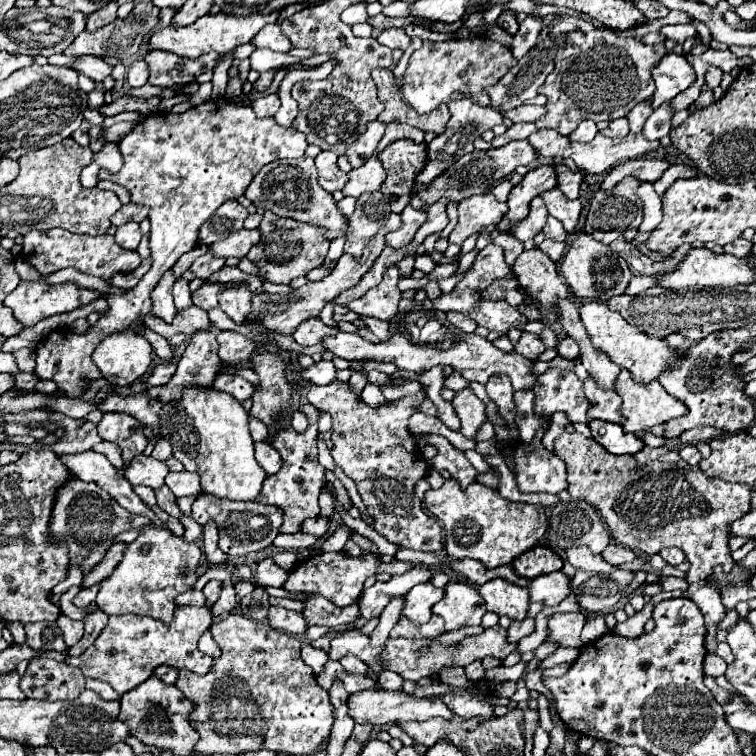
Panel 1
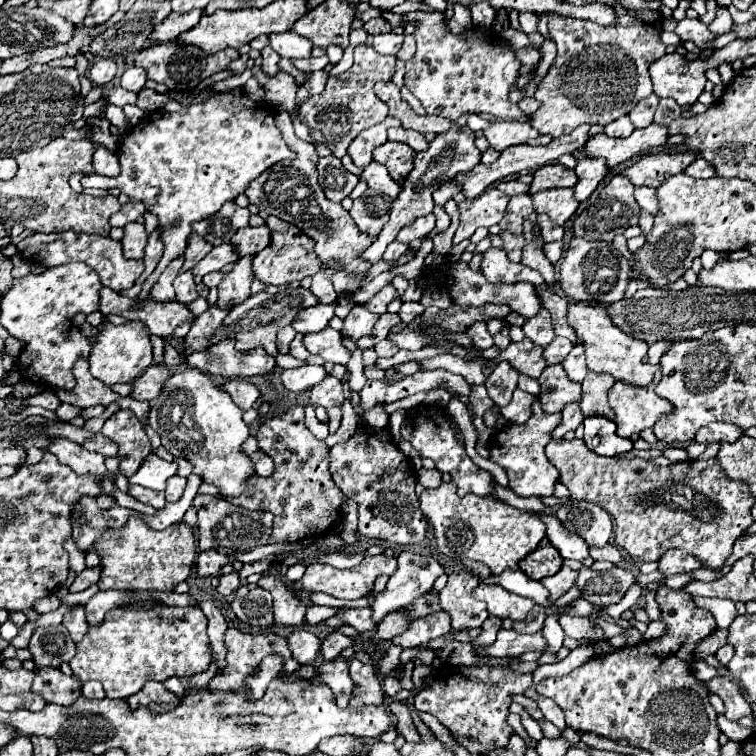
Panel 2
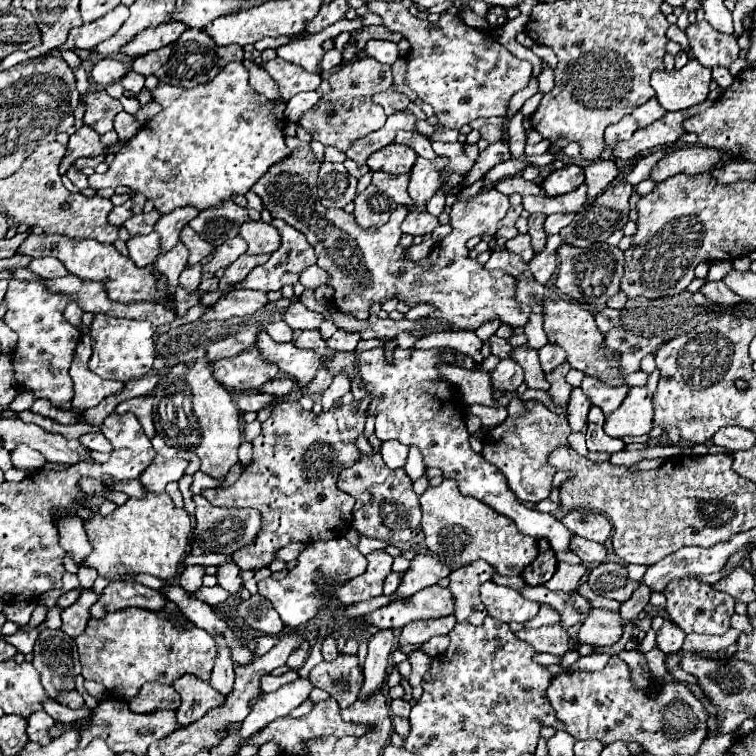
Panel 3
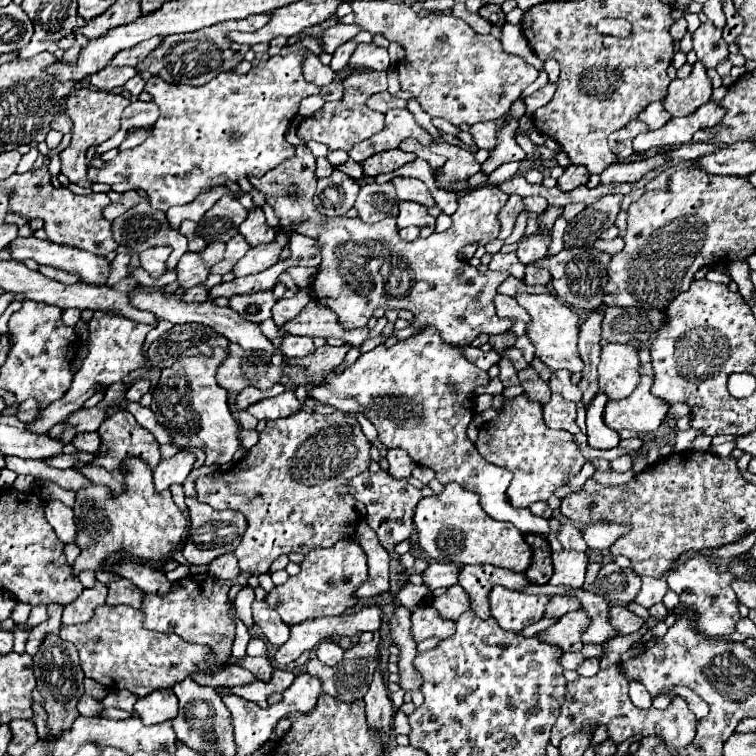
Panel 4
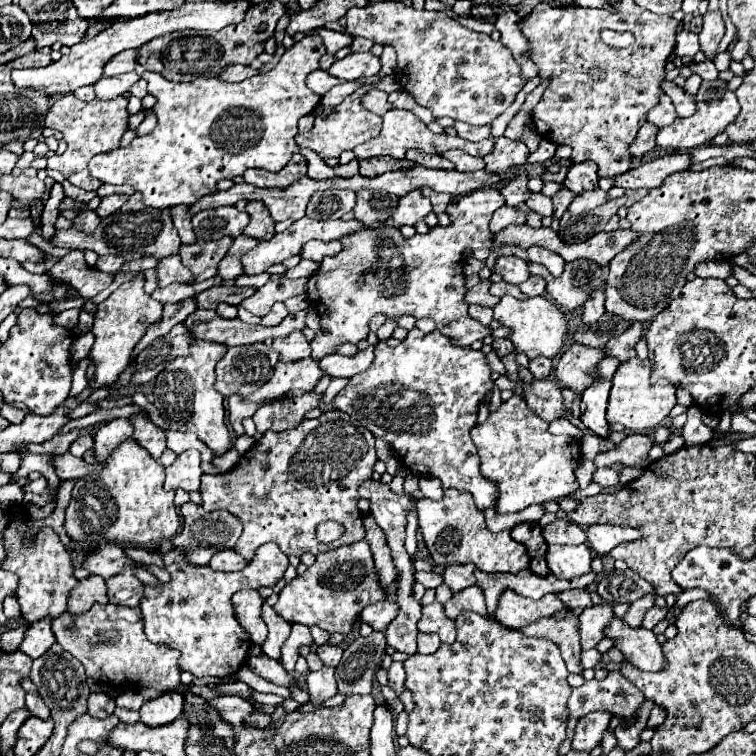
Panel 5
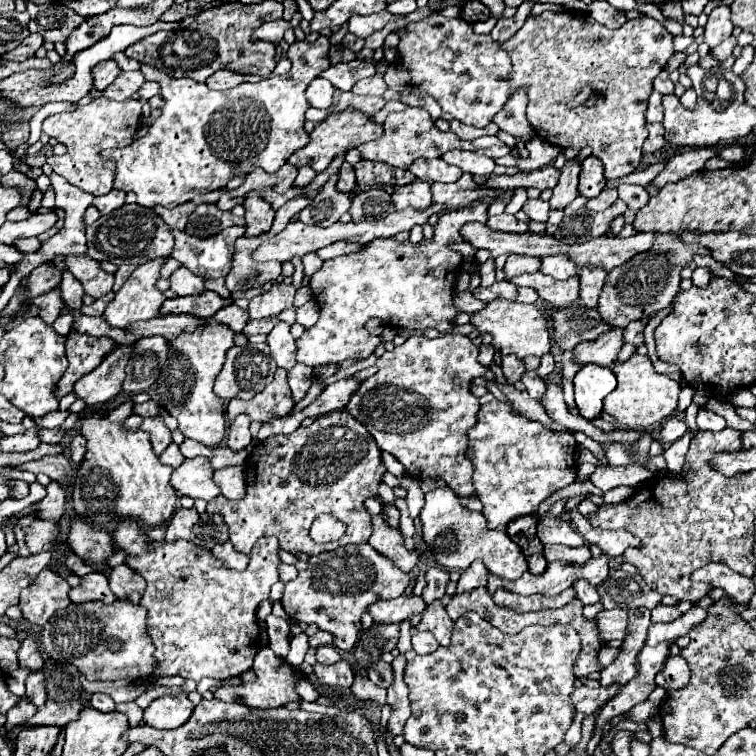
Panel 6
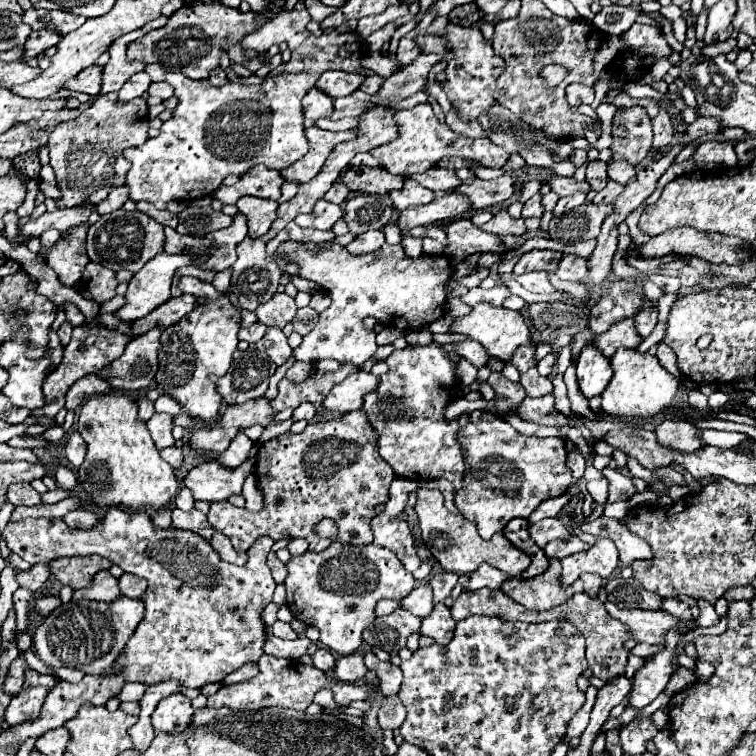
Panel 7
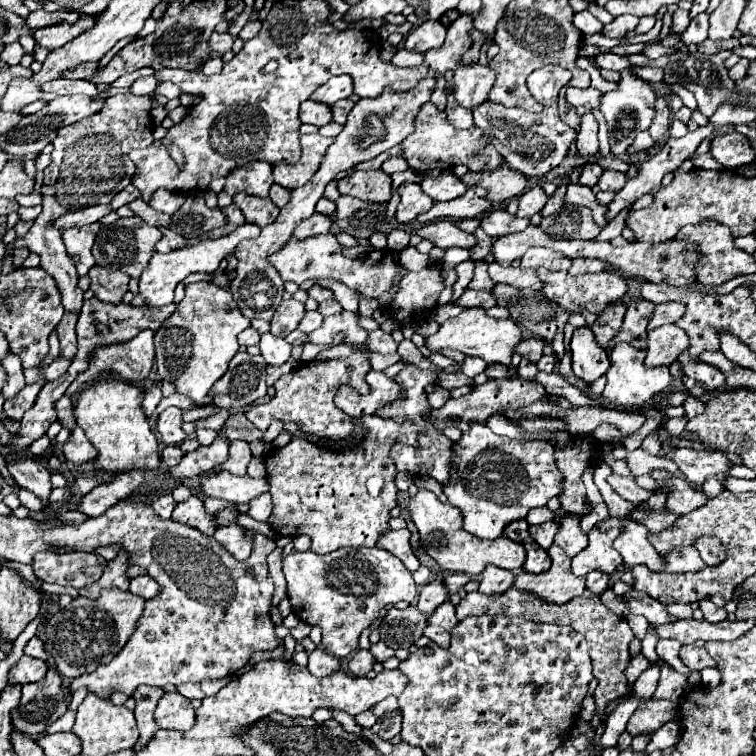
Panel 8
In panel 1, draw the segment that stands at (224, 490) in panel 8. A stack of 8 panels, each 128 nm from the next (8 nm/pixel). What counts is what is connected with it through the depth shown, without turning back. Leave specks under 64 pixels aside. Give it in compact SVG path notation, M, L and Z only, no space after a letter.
M144 454L134 456L134 460L130 460L130 464L124 468L124 476L132 486L144 484L144 486L150 486L152 490L162 488L166 474L168 474L168 466L164 462Z

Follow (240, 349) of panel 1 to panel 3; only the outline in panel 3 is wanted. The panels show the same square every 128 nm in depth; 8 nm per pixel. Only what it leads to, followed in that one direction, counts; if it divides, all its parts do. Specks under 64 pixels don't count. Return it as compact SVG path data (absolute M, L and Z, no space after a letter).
M257 347L244 350L234 358L224 358L218 362L210 362L212 376L226 388L250 390L260 388L262 384L272 380L278 374L276 364L262 360Z

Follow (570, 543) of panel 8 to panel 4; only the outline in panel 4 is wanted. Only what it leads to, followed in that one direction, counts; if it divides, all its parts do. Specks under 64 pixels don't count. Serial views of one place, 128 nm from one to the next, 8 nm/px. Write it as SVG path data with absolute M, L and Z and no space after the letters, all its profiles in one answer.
M562 550L560 554L552 554L552 564L554 564L554 574L550 578L552 586L580 588L584 584L584 574L588 566L588 558L584 552Z

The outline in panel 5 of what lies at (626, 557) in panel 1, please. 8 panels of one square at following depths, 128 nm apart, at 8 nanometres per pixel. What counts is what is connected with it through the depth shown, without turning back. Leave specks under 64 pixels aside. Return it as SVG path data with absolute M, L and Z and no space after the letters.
M556 518L550 526L546 526L542 530L542 534L548 544L584 544L584 540L586 540L584 528L572 524L564 518Z

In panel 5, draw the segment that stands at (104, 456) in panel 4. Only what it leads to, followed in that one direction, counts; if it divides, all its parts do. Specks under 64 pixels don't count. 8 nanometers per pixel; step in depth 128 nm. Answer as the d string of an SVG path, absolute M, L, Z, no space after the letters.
M134 414L128 418L130 424L134 426L134 434L132 434L132 440L136 440L142 448L146 448L150 452L150 456L154 460L158 460L166 448L166 438L164 438L164 432L158 430L150 420L146 420L144 416L140 414Z

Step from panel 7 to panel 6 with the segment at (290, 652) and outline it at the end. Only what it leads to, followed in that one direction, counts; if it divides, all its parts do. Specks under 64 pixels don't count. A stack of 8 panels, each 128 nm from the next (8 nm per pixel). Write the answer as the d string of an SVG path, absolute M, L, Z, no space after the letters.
M319 630L315 635L309 637L310 647L317 649L319 646L330 645L333 642L333 636L325 631Z

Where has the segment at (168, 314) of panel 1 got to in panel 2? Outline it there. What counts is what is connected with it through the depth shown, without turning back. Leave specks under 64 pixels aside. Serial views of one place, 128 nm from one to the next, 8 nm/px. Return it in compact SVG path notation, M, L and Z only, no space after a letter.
M182 258L170 262L168 268L160 274L158 282L152 286L152 298L154 298L156 302L172 302L172 300L174 300L172 280L178 276L180 268L182 268Z

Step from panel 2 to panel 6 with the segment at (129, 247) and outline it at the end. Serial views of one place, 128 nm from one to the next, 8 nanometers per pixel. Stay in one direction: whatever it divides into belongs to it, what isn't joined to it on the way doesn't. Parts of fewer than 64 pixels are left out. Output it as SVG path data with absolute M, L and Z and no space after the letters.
M180 266L170 276L170 290L174 290L176 294L200 294L204 292L204 278L194 276L190 270Z

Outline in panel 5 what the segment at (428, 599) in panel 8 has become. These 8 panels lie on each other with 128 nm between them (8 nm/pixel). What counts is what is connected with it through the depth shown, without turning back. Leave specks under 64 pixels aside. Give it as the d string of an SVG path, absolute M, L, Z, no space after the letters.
M376 602L376 604L370 604L362 610L362 622L366 622L368 626L372 626L372 630L376 632L384 632L386 626L396 618L398 614L398 606L394 602Z

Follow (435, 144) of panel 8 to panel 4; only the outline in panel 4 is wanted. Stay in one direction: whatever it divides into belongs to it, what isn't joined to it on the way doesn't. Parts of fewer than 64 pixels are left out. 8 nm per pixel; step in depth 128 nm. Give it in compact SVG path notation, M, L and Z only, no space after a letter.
M394 108L390 112L386 112L386 124L384 130L374 134L372 138L356 144L348 156L356 162L362 162L366 158L370 158L372 154L384 152L384 150L392 150L398 148L398 144L404 138L416 138L418 142L422 142L424 146L430 146L432 136L418 126L418 122L414 120L414 114L406 108Z

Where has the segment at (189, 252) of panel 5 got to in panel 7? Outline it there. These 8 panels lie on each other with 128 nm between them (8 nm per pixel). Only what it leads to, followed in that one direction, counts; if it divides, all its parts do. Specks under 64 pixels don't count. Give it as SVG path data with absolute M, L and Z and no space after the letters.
M240 212L234 216L232 226L210 232L204 238L186 238L182 234L178 234L172 228L166 228L166 244L164 244L164 252L168 254L182 254L182 252L190 252L190 254L208 254L208 260L204 264L198 264L200 270L214 270L214 272L222 272L226 268L230 268L236 260L236 244L246 238L248 234L248 226L246 226L246 216L242 216Z

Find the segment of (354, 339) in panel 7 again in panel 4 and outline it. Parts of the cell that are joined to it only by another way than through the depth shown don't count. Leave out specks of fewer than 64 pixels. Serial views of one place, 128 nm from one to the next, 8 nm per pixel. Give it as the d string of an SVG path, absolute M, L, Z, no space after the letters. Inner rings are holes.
M296 146L292 158L284 160L262 178L250 178L252 186L266 196L266 204L274 208L282 226L294 224L300 234L318 240L322 262L312 292L318 302L338 314L344 328L366 326L376 308L410 310L414 314L414 334L434 326L442 340L452 346L470 344L482 332L502 334L514 326L516 318L496 316L494 306L496 288L510 274L482 274L466 260L458 258L462 246L470 242L486 244L490 238L498 236L498 212L508 200L498 186L486 184L460 196L458 210L452 214L452 226L448 230L404 242L398 236L396 216L388 216L376 224L364 224L362 220L348 216L322 216L312 202L316 180L316 158L308 146ZM382 246L388 248L388 258L380 256Z

